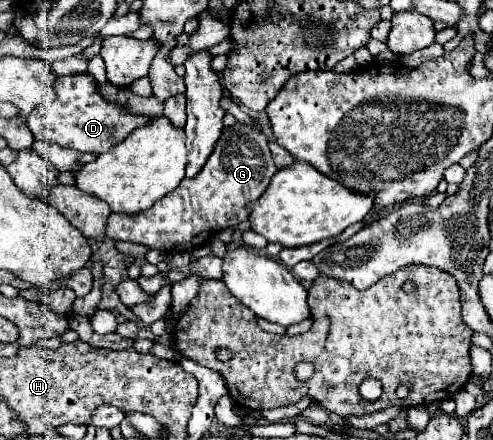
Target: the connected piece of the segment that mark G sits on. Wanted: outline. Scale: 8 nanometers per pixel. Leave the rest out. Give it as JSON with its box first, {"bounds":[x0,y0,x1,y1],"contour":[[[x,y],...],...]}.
{"bounds":[107,119,277,253],"contour":[[[255,119],[249,125],[237,121],[233,127],[223,129],[213,153],[193,179],[183,179],[167,197],[135,217],[111,213],[107,233],[111,233],[111,239],[115,241],[141,243],[163,253],[195,251],[211,241],[217,231],[245,221],[249,217],[247,205],[261,197],[275,173],[277,167],[269,151],[269,139],[261,131],[261,125]]]}

